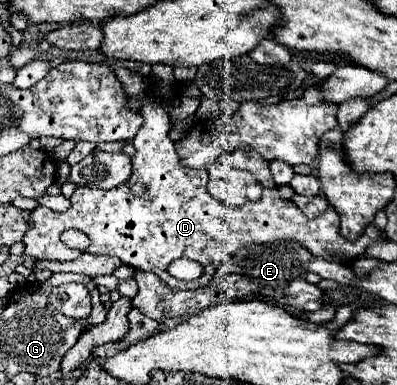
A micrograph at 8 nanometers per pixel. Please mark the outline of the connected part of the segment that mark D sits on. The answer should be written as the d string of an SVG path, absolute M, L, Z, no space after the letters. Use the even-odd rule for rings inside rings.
M152 101L140 111L144 115L144 125L132 141L136 153L132 155L130 179L110 191L76 187L76 191L70 197L70 207L64 213L56 213L48 207L36 207L30 213L30 229L22 239L22 243L26 245L26 255L48 261L78 259L82 251L70 249L60 241L62 231L76 229L86 233L90 239L90 245L84 253L114 255L128 267L156 273L168 287L174 289L198 289L204 287L212 279L216 267L222 261L230 259L238 249L242 249L242 245L296 241L304 245L314 257L324 257L328 261L352 265L358 257L364 255L370 243L380 239L380 233L370 225L366 227L364 235L358 237L358 241L346 241L340 235L338 213L332 207L326 213L322 213L322 217L304 217L292 201L280 197L278 187L272 183L268 163L262 161L258 153L234 151L224 155L224 163L230 163L236 169L246 169L254 173L256 179L260 179L260 183L264 185L260 201L246 203L242 207L224 205L222 201L210 197L210 193L206 191L206 169L190 169L180 163L176 147L168 137L170 117L166 113L166 107L158 101ZM134 183L144 183L148 187L148 193L142 197L132 195L130 187ZM182 257L198 261L204 267L204 275L190 283L178 281L172 275L168 275L166 267L174 259Z

